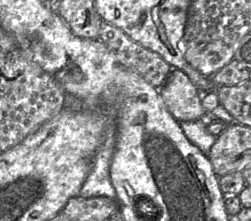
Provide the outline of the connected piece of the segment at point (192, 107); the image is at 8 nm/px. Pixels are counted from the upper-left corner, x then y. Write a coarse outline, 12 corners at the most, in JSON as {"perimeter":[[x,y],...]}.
{"perimeter":[[173,68],[158,88],[177,121],[234,121],[218,104],[208,114],[200,92]]}

